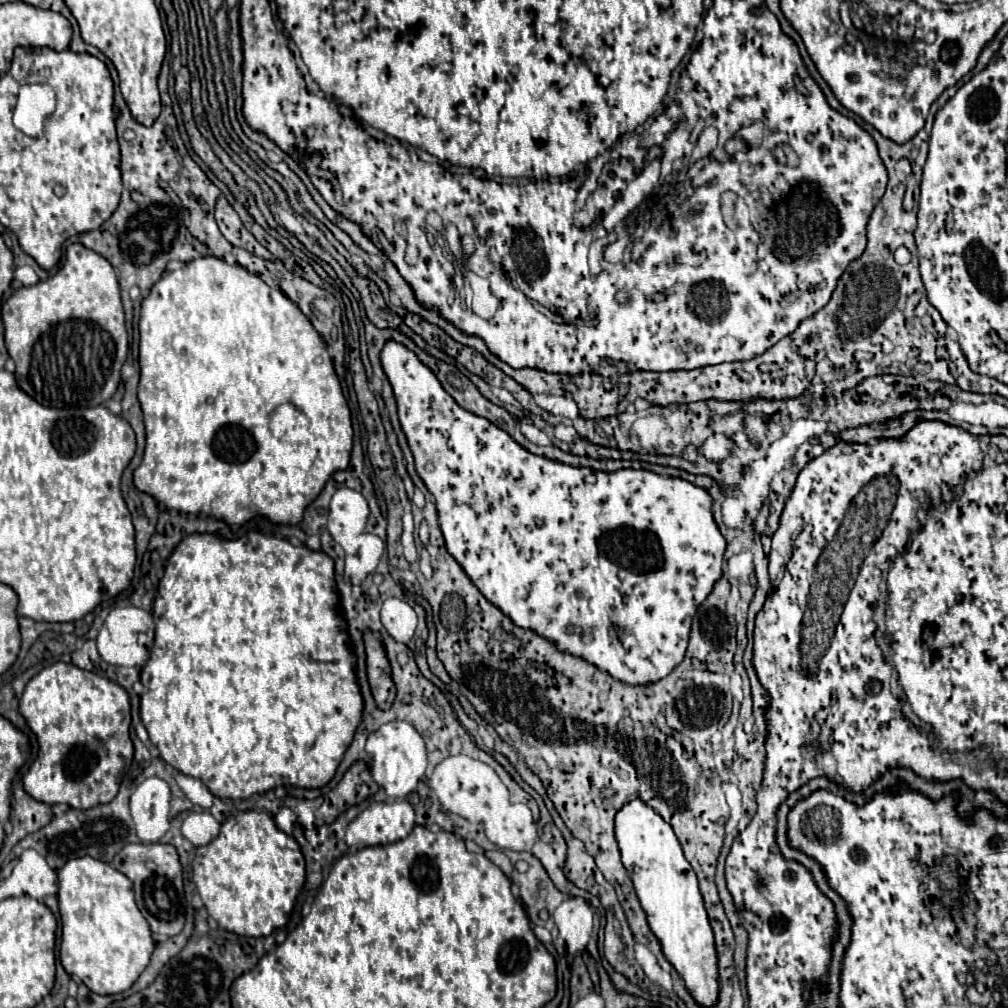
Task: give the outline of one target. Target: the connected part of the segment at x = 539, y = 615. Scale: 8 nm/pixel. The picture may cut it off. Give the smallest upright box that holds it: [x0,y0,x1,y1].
[380,342,726,686]

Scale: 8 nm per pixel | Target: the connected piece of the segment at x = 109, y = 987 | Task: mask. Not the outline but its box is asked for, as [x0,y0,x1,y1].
[58,856,154,994]

